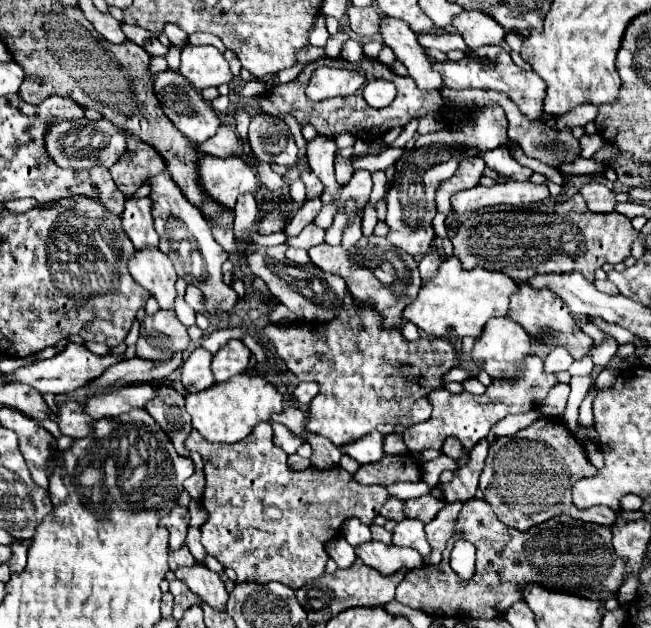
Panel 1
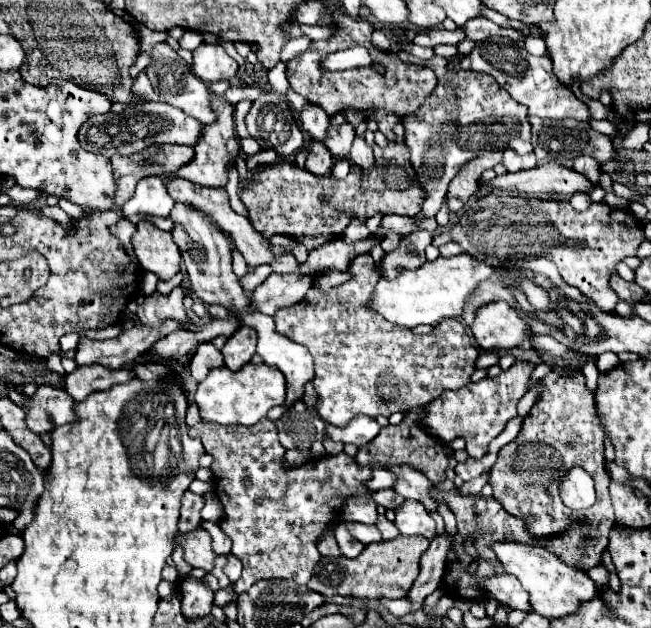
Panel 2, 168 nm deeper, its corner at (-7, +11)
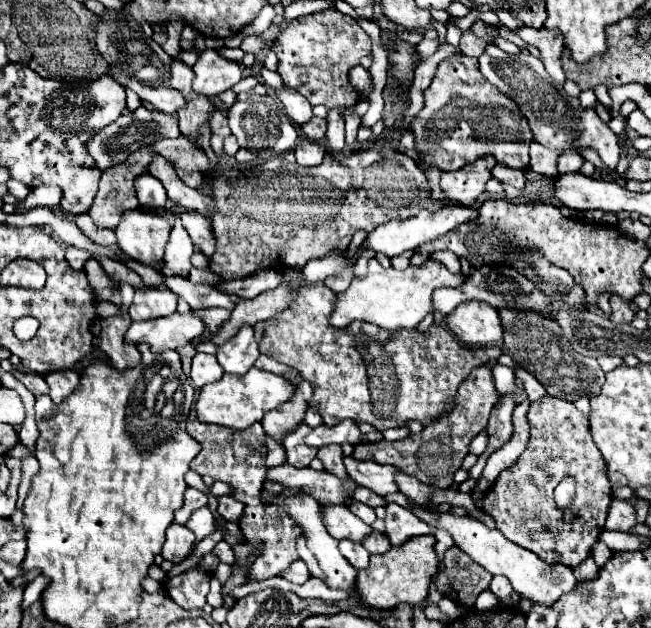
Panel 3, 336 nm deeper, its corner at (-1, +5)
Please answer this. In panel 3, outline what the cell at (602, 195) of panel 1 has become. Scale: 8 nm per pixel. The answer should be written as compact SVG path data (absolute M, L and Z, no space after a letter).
M563 151L557 157L557 171L559 171L559 175L577 173L581 165L583 165L583 157L577 151Z

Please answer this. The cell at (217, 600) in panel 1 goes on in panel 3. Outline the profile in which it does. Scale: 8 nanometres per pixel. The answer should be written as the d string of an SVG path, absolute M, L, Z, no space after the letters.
M171 523L171 527L167 529L167 539L163 543L161 557L173 563L181 563L191 555L193 543L195 543L195 535L185 525Z

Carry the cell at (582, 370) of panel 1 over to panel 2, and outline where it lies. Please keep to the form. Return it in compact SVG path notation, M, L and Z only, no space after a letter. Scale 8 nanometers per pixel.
M587 362L582 369L582 373L585 375L585 379L587 379L587 387L589 387L591 391L595 391L595 387L597 387L597 377L599 377L597 366L592 362Z

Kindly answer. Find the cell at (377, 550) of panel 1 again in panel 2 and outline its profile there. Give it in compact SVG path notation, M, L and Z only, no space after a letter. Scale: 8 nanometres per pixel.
M347 523L347 529L349 533L361 541L363 545L369 545L369 543L379 543L381 541L381 533L375 525L361 525L361 523Z

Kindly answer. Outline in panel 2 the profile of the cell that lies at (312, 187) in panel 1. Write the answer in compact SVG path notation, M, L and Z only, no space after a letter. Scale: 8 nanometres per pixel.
M313 143L305 161L305 169L317 177L327 177L331 173L331 167L333 167L333 157L329 149L323 143Z

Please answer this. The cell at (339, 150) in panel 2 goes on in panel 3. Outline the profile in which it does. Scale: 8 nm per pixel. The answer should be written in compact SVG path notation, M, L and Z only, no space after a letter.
M311 117L311 121L307 121L301 131L311 139L311 141L317 141L321 143L325 139L325 131L327 131L327 123L325 119L319 119L319 117Z

